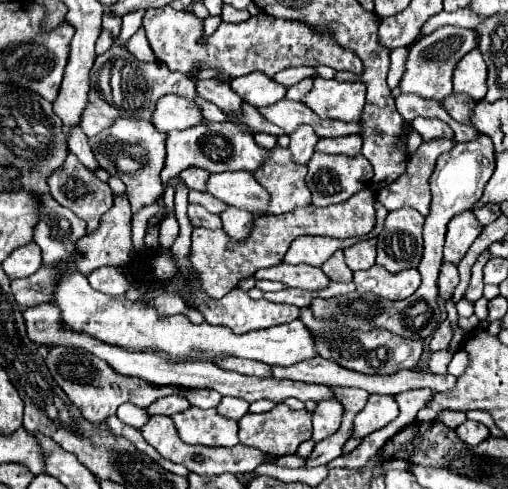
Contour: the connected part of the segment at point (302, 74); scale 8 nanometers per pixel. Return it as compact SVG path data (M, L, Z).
M298 66L298 68L286 68L286 70L280 70L276 76L274 76L274 82L282 84L282 86L292 86L296 82L300 82L302 78L314 78L314 68L308 68L308 66Z

